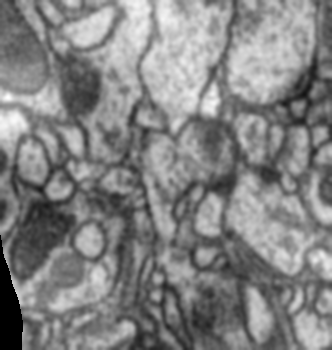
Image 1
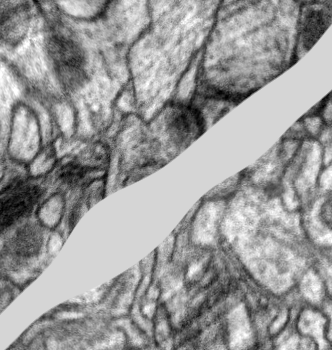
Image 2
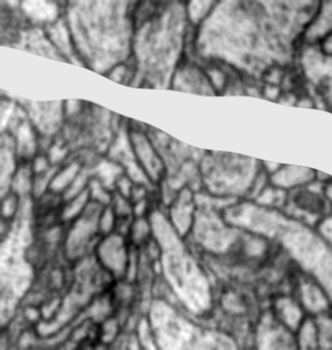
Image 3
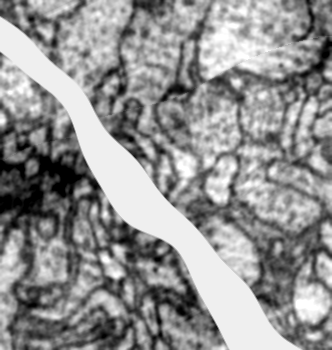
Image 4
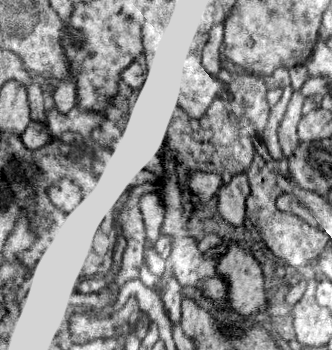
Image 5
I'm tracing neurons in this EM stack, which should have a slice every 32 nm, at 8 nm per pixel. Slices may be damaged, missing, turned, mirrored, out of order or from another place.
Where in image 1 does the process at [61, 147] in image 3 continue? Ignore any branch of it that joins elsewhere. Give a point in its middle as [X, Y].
[72, 135]

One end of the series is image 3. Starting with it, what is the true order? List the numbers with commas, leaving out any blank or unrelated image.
3, 4, 5, 2, 1

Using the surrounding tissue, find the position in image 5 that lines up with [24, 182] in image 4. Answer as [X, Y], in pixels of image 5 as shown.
[28, 153]

